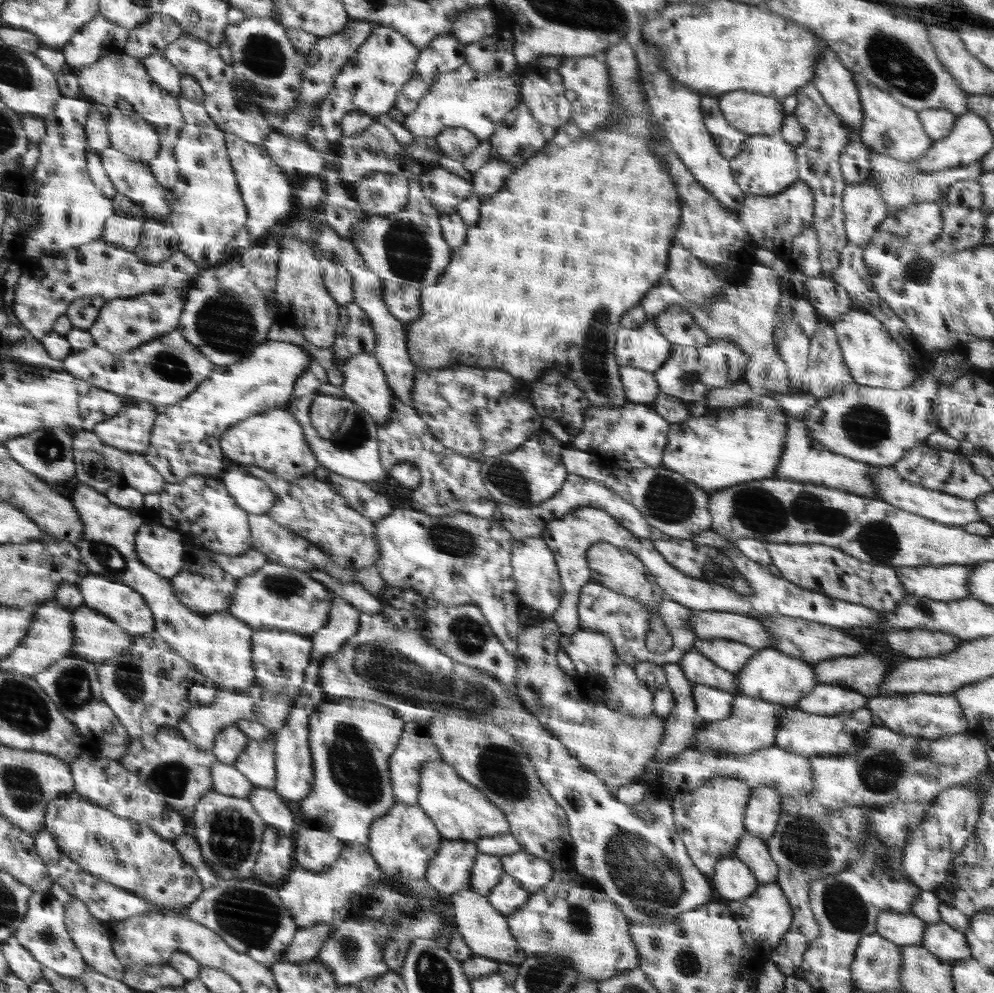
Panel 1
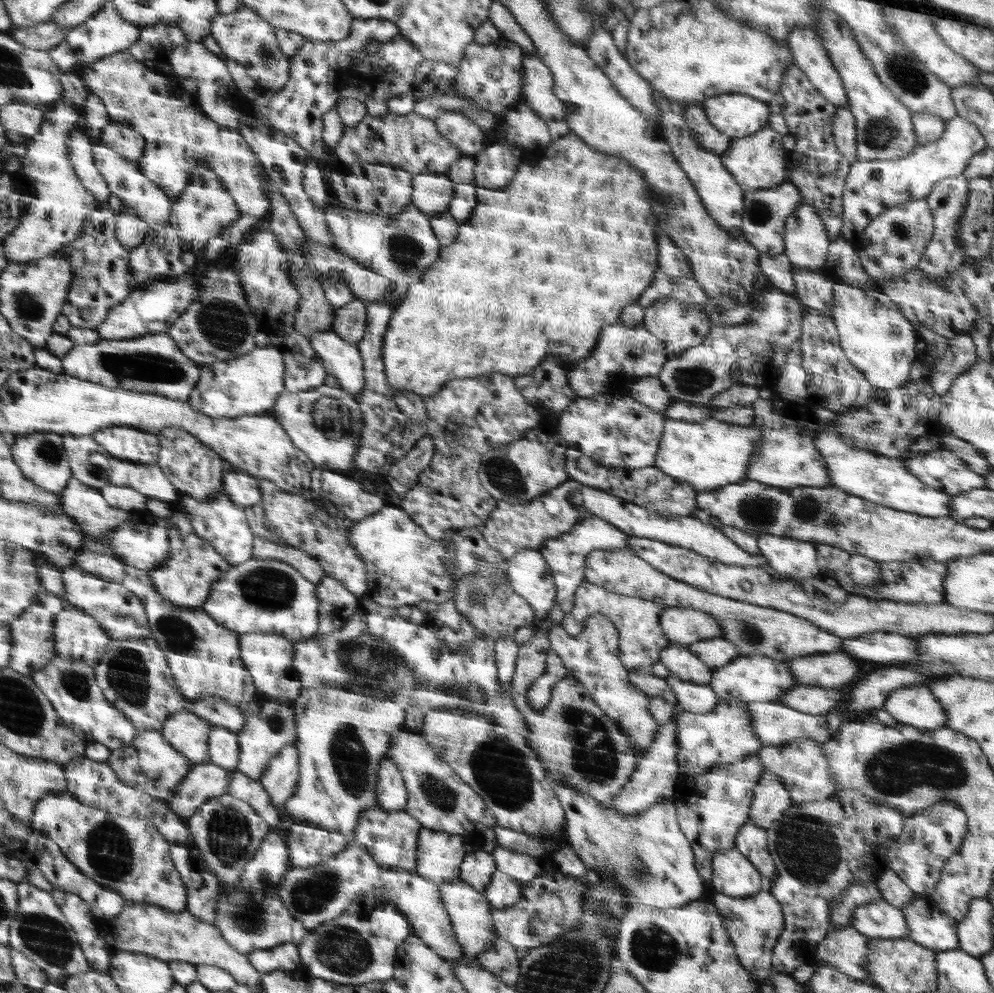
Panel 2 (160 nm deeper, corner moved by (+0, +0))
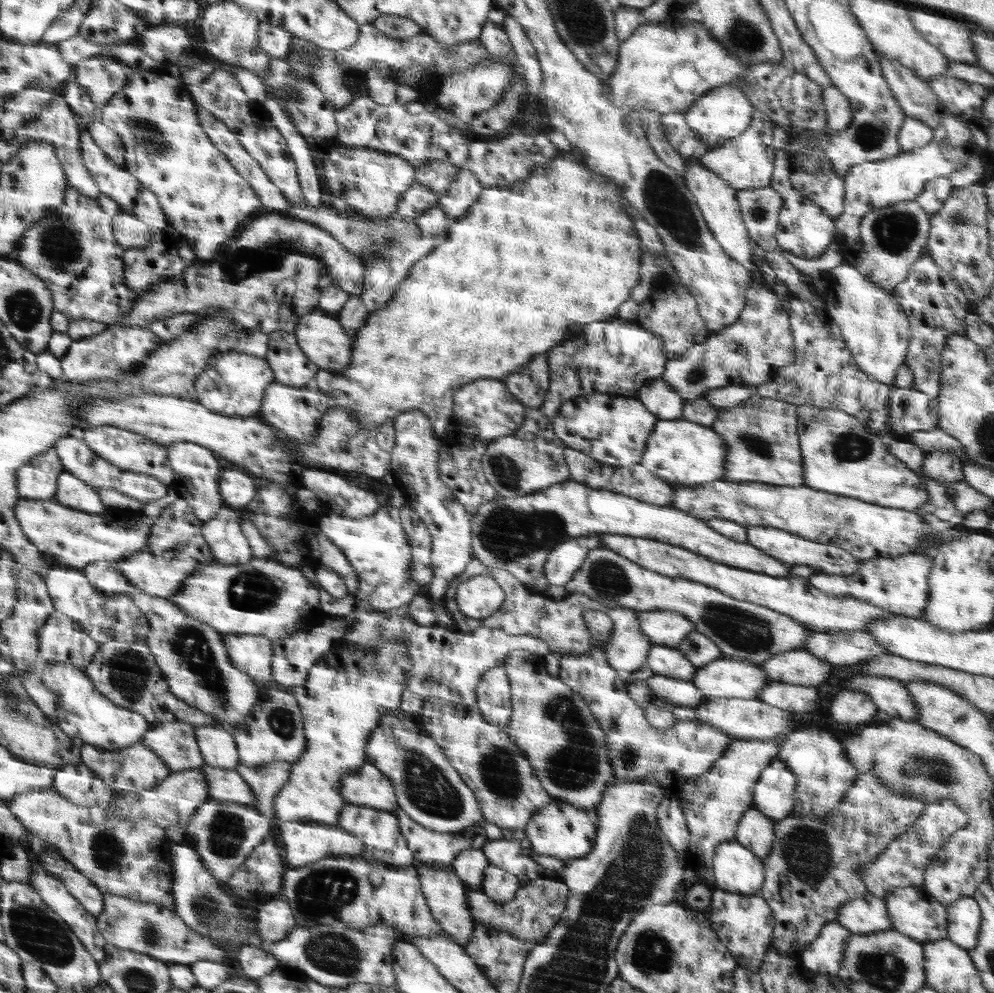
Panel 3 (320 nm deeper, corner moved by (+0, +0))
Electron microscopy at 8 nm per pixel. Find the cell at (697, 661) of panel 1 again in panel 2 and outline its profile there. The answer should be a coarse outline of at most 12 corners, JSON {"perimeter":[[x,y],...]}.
{"perimeter":[[668,645],[659,660],[670,674],[708,685],[713,669],[686,645]]}

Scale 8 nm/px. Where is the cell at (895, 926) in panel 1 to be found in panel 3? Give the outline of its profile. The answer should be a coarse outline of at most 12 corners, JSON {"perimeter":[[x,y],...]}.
{"perimeter":[[868,892],[840,906],[853,935],[892,930],[885,899]]}

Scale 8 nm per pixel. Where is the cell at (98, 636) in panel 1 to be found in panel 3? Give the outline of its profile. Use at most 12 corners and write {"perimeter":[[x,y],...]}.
{"perimeter":[[55,611],[38,632],[40,662],[85,668],[100,642]]}

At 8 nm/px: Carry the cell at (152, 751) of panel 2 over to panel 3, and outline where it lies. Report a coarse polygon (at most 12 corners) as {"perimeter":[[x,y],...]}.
{"perimeter":[[141,741],[82,763],[116,793],[140,793],[172,774]]}

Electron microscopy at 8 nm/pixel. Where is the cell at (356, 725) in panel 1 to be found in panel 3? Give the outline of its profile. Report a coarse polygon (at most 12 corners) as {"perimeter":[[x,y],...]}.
{"perimeter":[[406,643],[328,654],[291,691],[307,750],[281,822],[337,826],[339,780],[400,706]]}

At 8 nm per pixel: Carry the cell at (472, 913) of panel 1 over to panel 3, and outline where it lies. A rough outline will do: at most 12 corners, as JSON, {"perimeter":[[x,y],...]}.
{"perimeter":[[415,862],[436,922],[456,943],[474,923],[453,870]]}

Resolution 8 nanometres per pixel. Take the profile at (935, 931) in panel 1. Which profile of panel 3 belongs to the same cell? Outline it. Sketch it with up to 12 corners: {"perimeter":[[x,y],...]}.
{"perimeter":[[923,886],[884,899],[891,926],[922,944],[948,938],[947,907]]}

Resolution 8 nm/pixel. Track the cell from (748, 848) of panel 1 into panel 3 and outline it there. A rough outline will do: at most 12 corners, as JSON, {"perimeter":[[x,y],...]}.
{"perimeter":[[752,806],[734,840],[762,860],[772,850],[775,823]]}

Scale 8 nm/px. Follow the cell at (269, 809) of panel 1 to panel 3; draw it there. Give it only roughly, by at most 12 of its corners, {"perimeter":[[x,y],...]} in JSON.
{"perimeter":[[204,763],[211,799],[256,804],[252,788],[235,768]]}

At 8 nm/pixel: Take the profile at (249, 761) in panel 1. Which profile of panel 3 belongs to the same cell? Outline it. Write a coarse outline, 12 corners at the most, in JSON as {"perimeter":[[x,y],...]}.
{"perimeter":[[263,689],[232,731],[239,762],[292,764],[307,750],[292,692]]}

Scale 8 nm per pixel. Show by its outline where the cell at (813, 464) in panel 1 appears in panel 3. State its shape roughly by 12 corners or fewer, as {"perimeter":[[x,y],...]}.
{"perimeter":[[797,406],[720,410],[732,482],[802,486]]}

